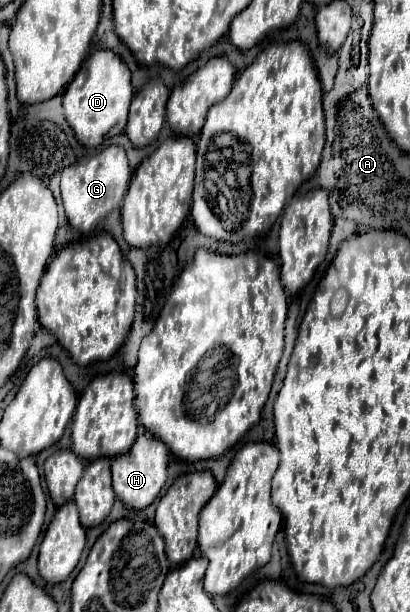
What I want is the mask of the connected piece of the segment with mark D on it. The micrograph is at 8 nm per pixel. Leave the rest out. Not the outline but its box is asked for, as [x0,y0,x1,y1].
[64,49,132,147]

